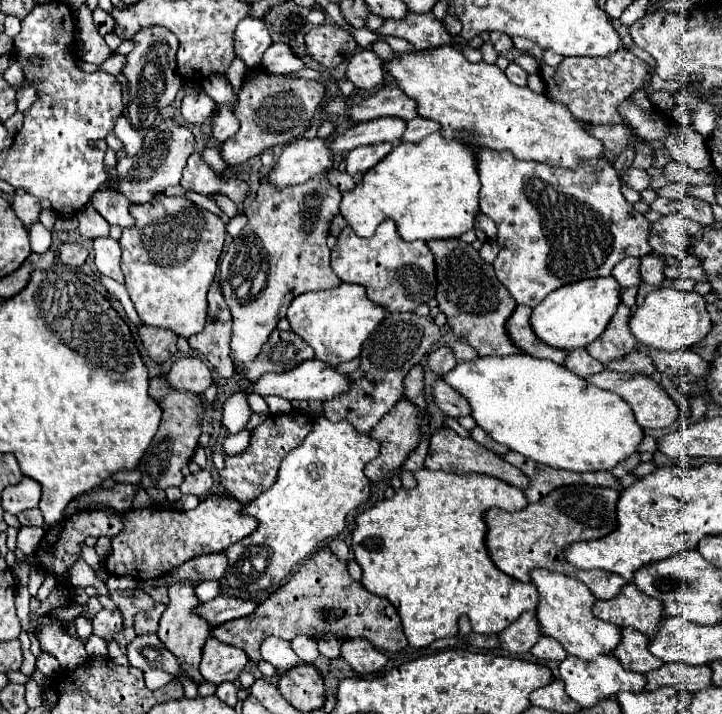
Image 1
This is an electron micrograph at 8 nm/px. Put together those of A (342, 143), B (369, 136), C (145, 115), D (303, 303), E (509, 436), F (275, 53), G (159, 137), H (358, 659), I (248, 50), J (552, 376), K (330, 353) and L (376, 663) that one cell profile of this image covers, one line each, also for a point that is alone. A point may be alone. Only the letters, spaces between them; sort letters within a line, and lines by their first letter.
A B
C
D K
E J
F
G
H L
I

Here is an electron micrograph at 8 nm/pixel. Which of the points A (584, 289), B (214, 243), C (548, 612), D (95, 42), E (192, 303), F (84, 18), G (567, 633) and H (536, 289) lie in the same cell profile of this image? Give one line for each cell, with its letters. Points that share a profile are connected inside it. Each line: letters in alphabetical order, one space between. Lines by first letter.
A
B E
C G
D F
H

